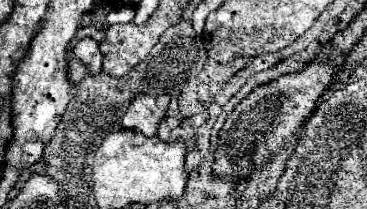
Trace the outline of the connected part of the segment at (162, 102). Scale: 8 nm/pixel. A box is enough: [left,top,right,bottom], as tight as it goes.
[122,92,170,136]

